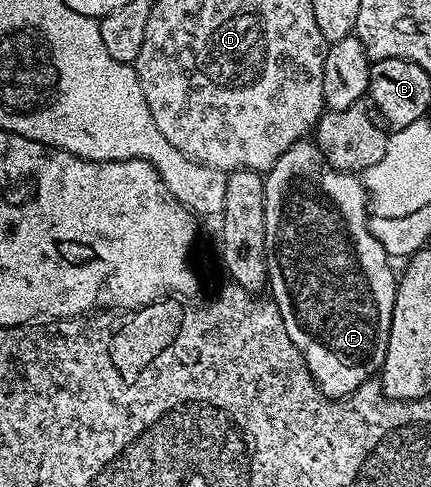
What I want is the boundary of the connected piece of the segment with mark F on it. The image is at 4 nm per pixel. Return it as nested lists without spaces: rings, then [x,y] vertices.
[[[303,140],[292,144],[276,164],[272,164],[265,171],[262,179],[264,184],[264,240],[266,241],[266,276],[268,279],[269,297],[278,305],[280,316],[284,320],[284,328],[288,328],[288,336],[292,336],[292,344],[304,356],[308,372],[314,378],[314,382],[320,388],[322,394],[330,398],[346,398],[360,384],[371,381],[381,371],[384,364],[384,356],[388,348],[388,332],[392,324],[392,308],[394,307],[394,291],[396,289],[396,270],[392,265],[389,254],[384,252],[380,240],[372,236],[368,228],[368,199],[366,187],[362,184],[361,177],[345,170],[334,170],[326,165],[322,159],[322,153],[318,151],[318,143],[313,140]]]

